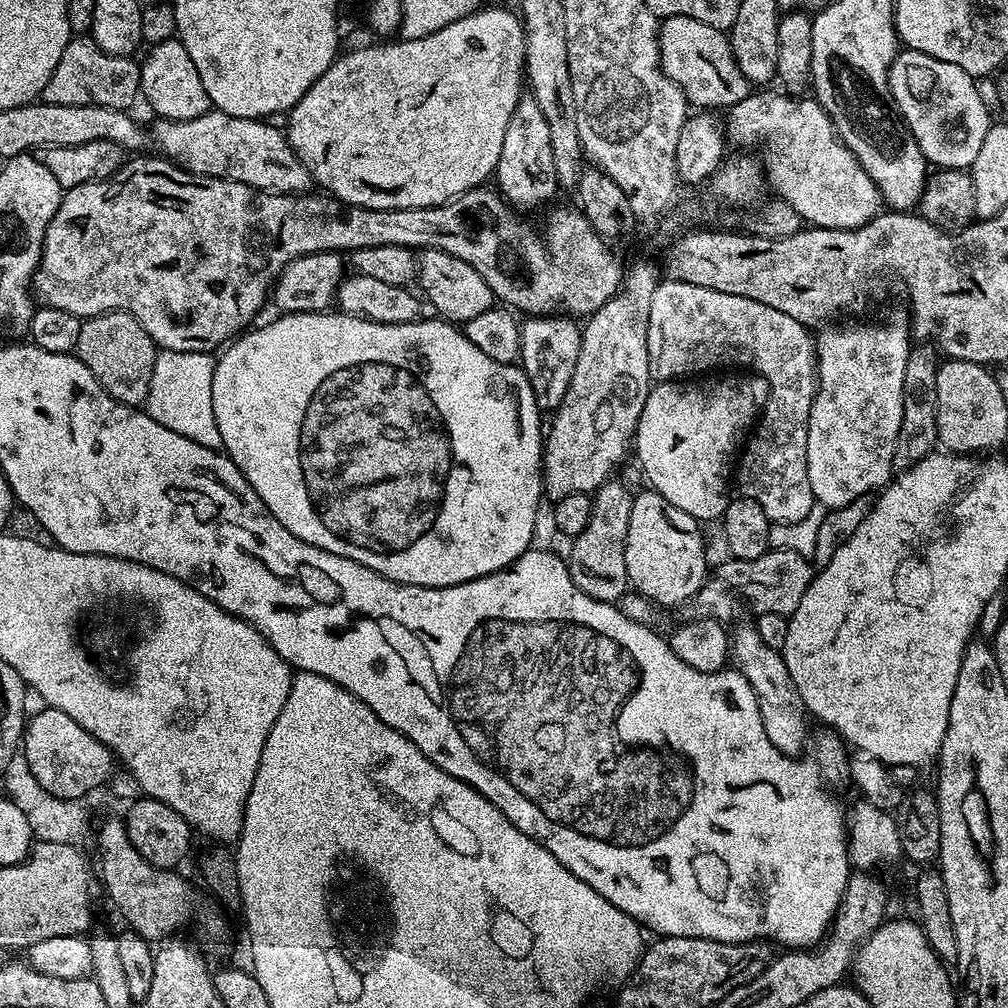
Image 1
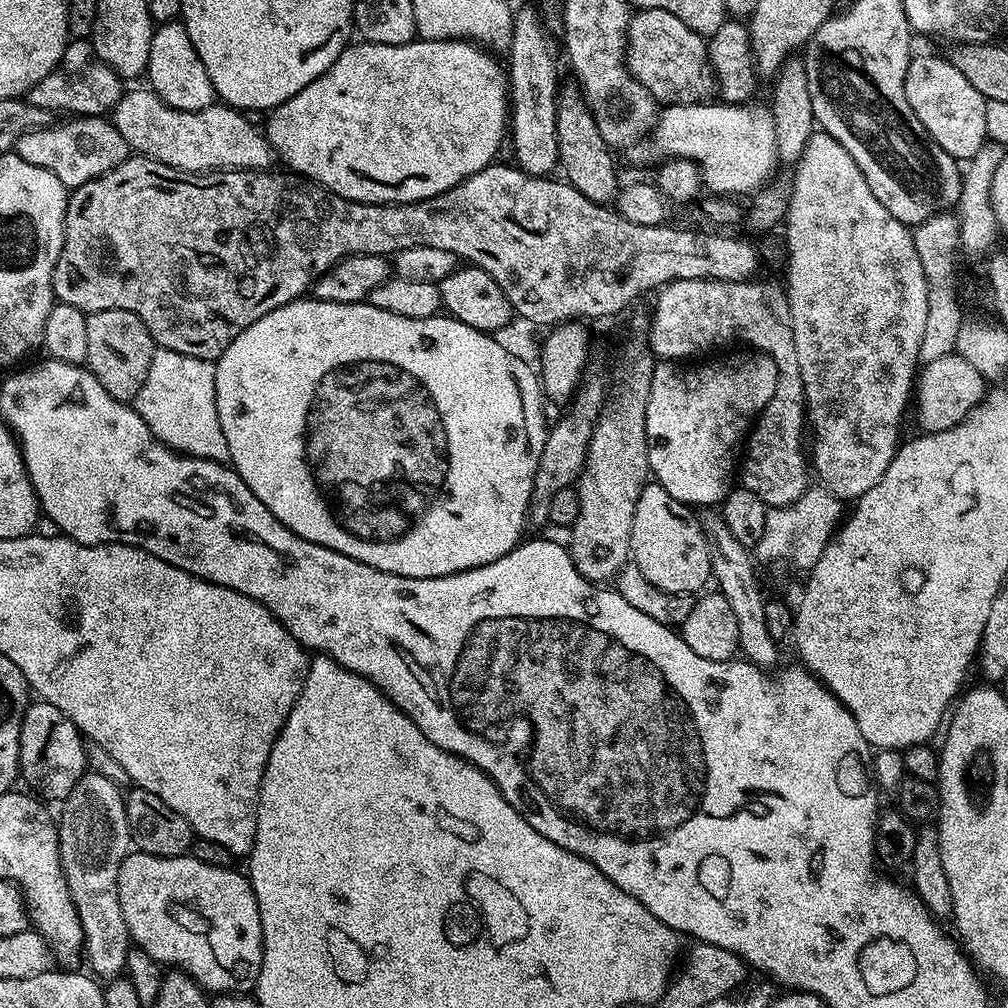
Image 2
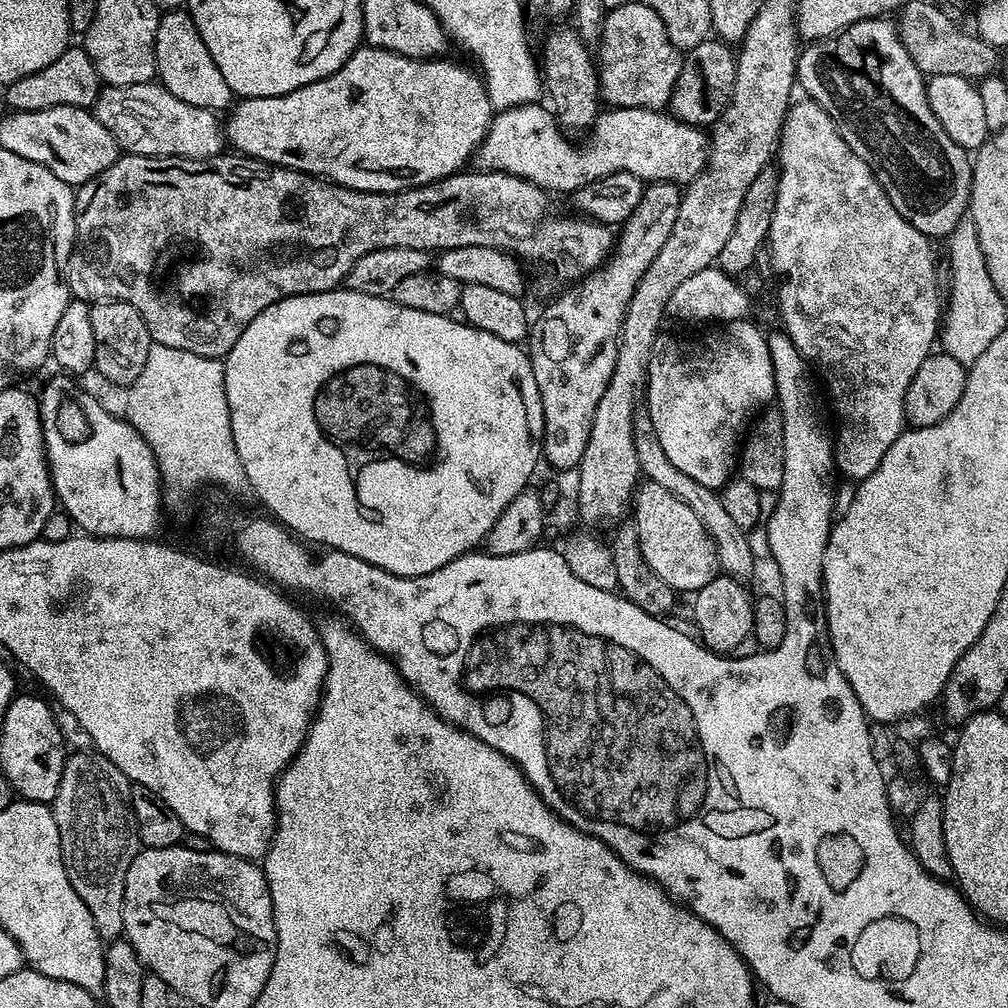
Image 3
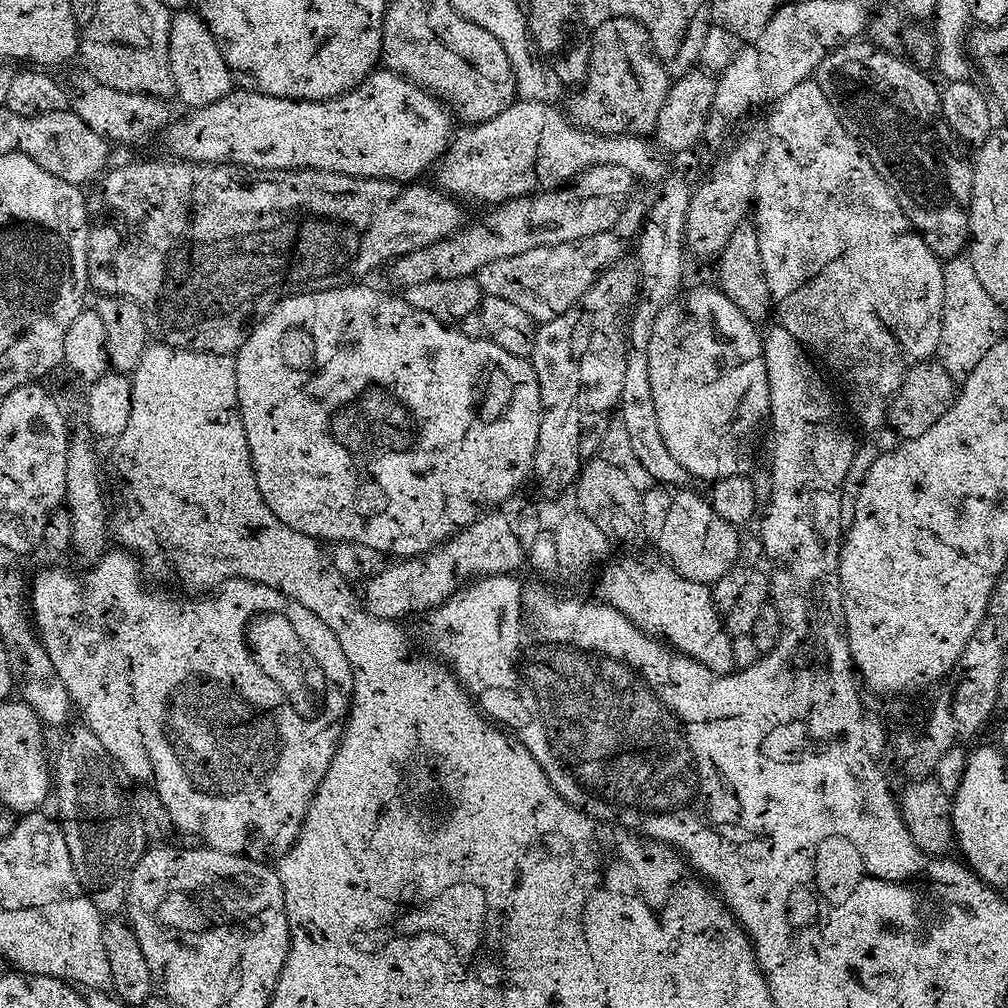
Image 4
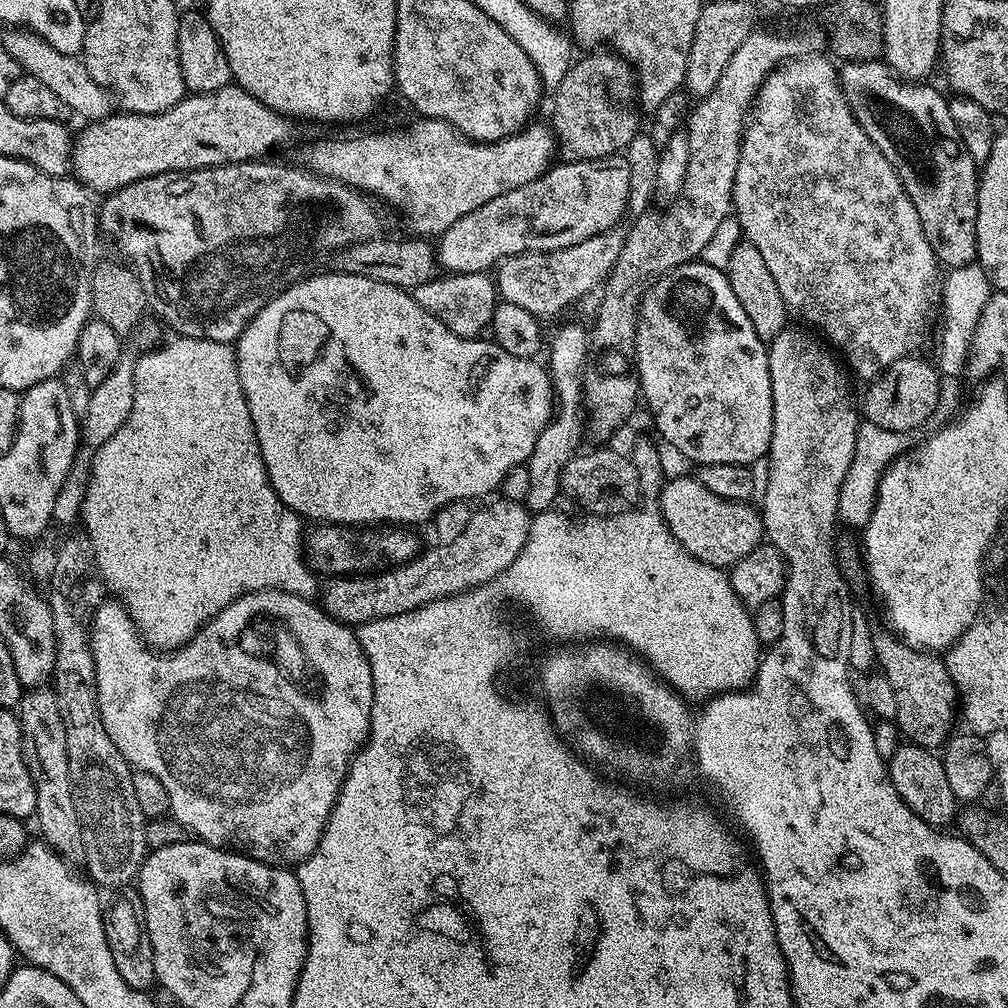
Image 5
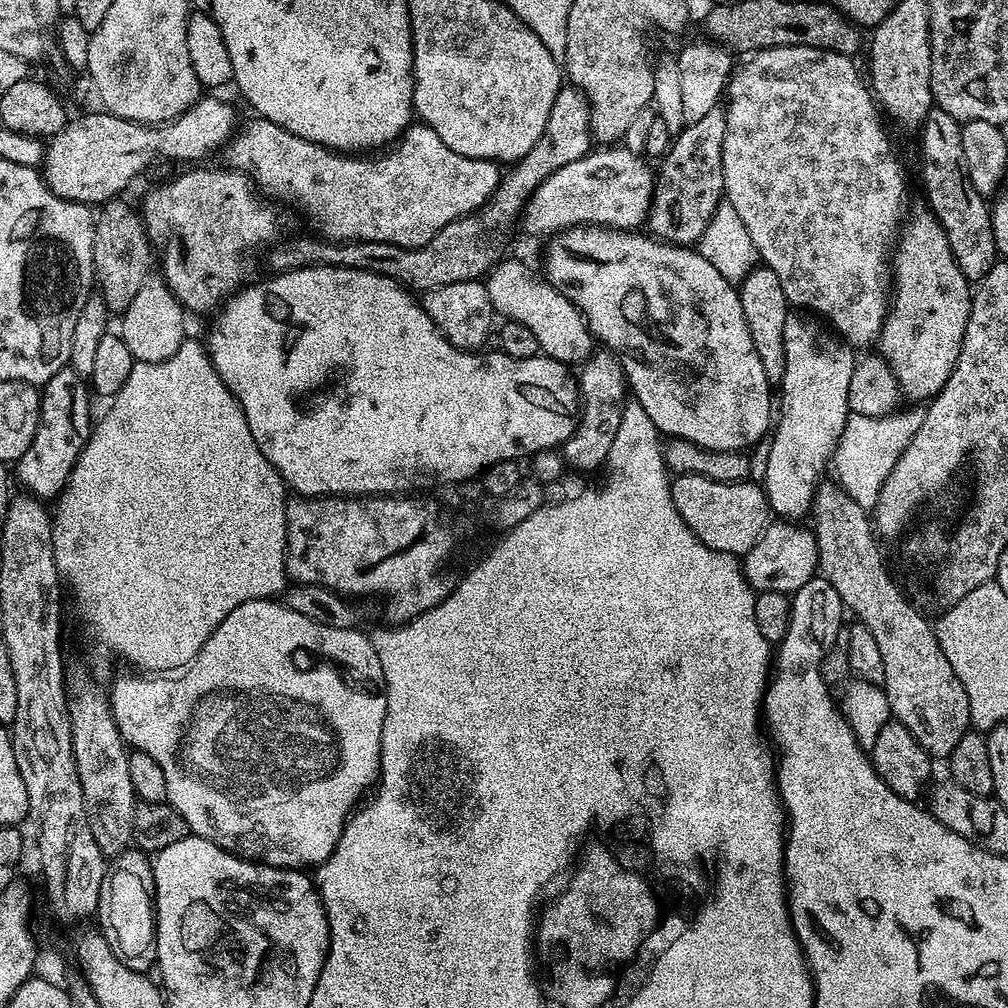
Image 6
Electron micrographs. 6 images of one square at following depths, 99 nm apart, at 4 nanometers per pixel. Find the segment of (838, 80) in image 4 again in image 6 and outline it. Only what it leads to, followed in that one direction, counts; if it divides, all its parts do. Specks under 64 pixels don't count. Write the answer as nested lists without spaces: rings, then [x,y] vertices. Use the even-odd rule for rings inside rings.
[[[933,107],[919,129],[920,180],[924,183],[927,211],[940,223],[946,242],[958,262],[958,270],[970,282],[978,282],[997,263],[998,253],[992,234],[990,204],[968,181],[962,154],[961,121],[950,118],[941,108]]]

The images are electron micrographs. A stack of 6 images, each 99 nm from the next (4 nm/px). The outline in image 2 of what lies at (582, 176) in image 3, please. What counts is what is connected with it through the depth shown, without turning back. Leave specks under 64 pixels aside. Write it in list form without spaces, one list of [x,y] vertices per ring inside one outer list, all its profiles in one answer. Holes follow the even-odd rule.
[[[712,103],[667,105],[657,115],[656,123],[650,135],[632,145],[630,154],[640,164],[653,163],[652,165],[655,165],[657,162],[665,160],[693,160],[700,167],[703,187],[709,193],[731,194],[736,198],[755,194],[773,179],[774,173],[772,171],[778,168],[776,126],[772,121],[771,111],[767,107],[752,109],[748,108],[752,106],[745,106],[744,104]]]

